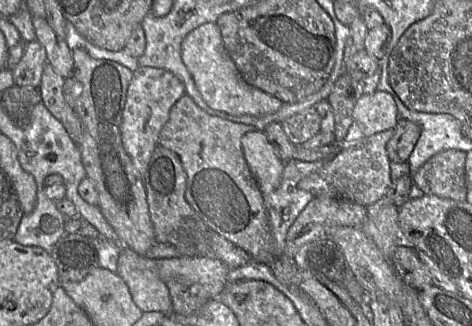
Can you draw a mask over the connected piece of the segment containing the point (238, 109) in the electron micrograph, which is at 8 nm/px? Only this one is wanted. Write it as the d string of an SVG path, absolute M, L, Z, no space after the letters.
M216 23L203 24L186 35L182 41L181 55L200 96L211 109L234 116L260 117L277 111L283 104L276 97L248 84L242 78L224 46Z

